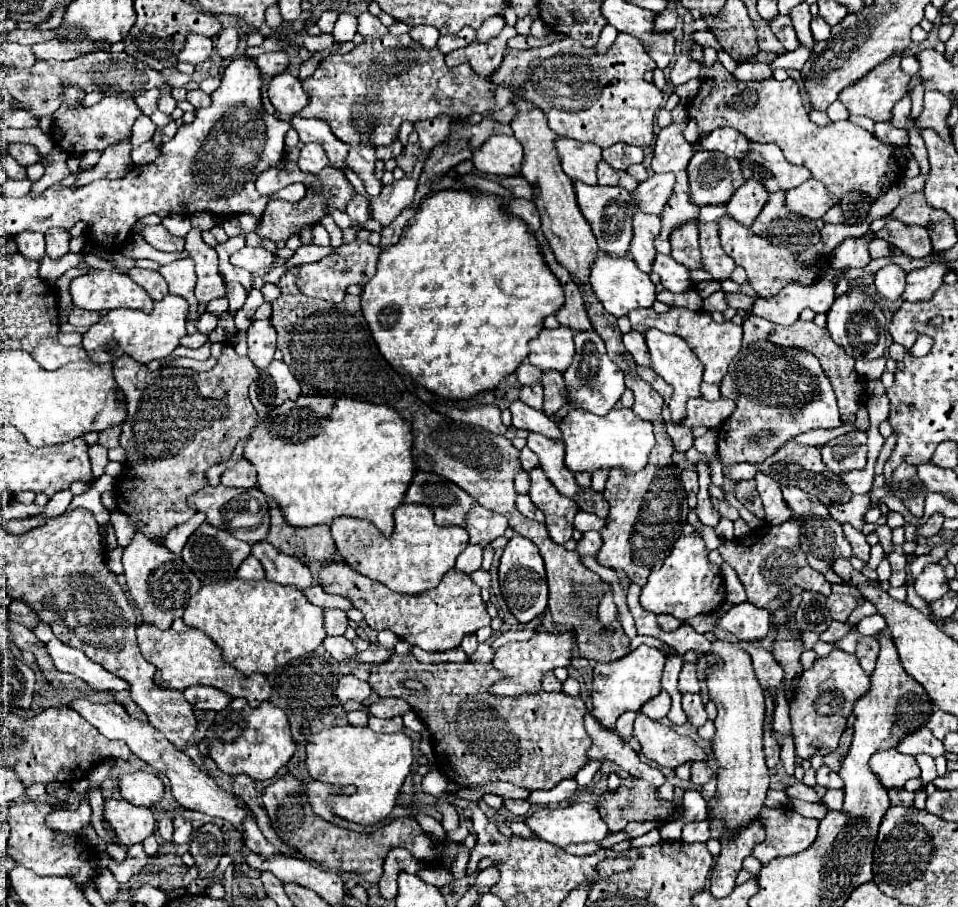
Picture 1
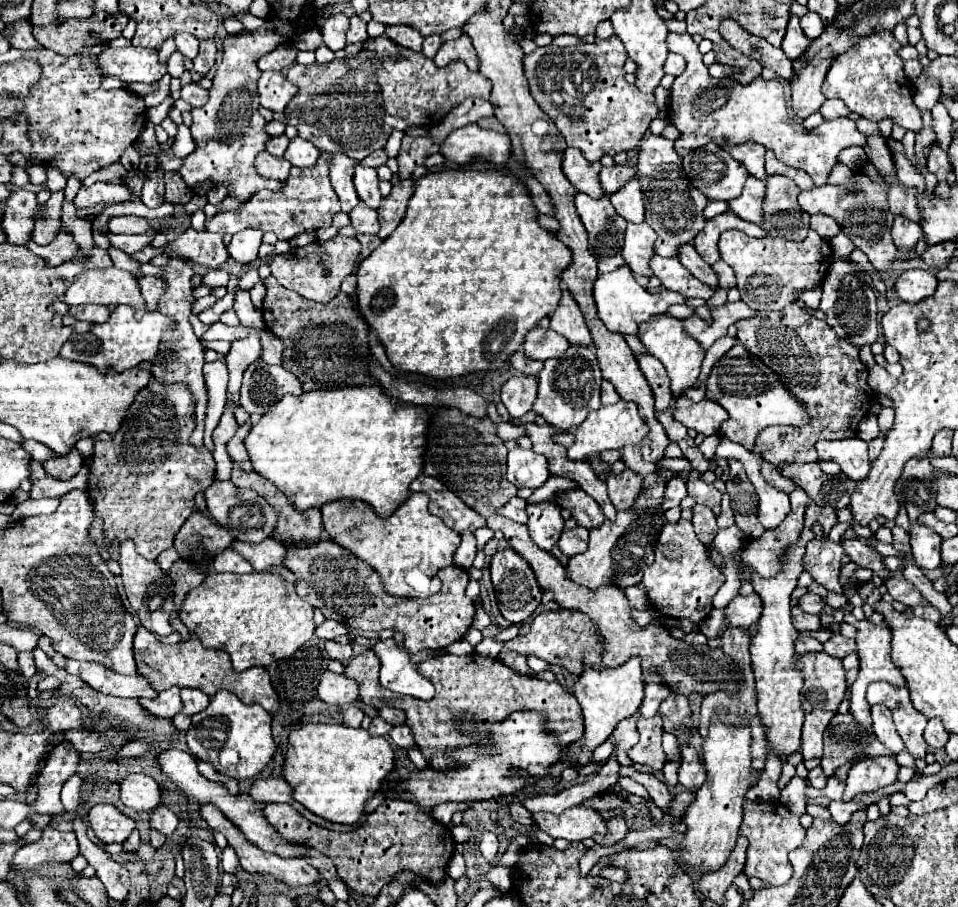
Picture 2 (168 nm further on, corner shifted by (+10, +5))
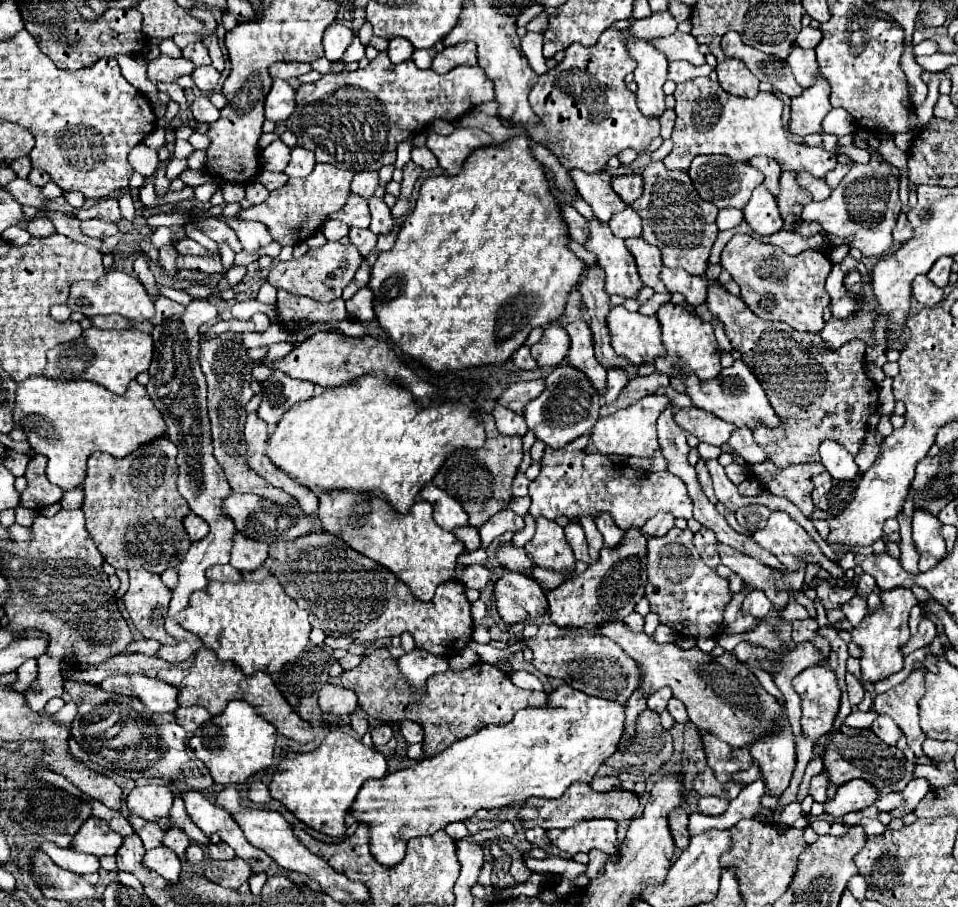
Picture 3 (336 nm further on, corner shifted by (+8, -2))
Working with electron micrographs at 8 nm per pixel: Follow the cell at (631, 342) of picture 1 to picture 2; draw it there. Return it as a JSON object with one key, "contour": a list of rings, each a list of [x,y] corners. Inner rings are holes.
{"contour":[[[650,354],[638,356],[638,364],[640,364],[640,370],[644,372],[648,384],[652,386],[652,392],[656,398],[656,414],[666,412],[670,408],[674,394],[670,394],[670,378],[668,378],[664,366]]]}

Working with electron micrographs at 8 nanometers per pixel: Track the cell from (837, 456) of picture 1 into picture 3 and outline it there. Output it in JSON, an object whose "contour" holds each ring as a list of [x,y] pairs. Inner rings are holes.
{"contour":[[[824,441],[820,445],[820,457],[822,457],[822,465],[834,479],[850,481],[858,477],[858,465],[842,445],[834,441]]]}

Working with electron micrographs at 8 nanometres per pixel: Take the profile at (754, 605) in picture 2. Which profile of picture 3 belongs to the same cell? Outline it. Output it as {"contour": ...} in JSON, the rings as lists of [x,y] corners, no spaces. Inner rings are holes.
{"contour":[[[754,589],[754,591],[744,599],[744,603],[742,603],[742,613],[744,613],[744,615],[752,615],[752,617],[756,617],[756,619],[764,619],[764,617],[768,617],[770,607],[772,607],[772,603],[766,599],[766,595],[764,595],[762,591]]]}

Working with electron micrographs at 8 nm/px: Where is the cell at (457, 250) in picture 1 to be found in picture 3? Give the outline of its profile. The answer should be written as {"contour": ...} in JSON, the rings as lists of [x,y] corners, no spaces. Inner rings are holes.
{"contour":[[[520,135],[520,137],[506,141],[504,145],[480,147],[466,159],[466,163],[458,175],[428,177],[422,183],[416,207],[402,223],[394,247],[386,253],[380,253],[372,267],[368,287],[374,293],[374,315],[380,323],[380,327],[388,333],[388,337],[400,347],[400,351],[404,355],[414,357],[430,371],[444,373],[444,371],[460,371],[460,369],[470,369],[470,367],[480,367],[480,365],[502,365],[512,357],[512,353],[516,349],[520,349],[524,345],[532,327],[548,327],[562,315],[568,293],[576,287],[576,283],[584,275],[586,263],[582,259],[578,259],[566,247],[568,241],[570,241],[570,237],[564,229],[564,221],[560,221],[560,213],[556,213],[556,199],[552,197],[552,193],[548,189],[548,181],[542,171],[542,165],[534,159],[534,155],[528,147],[528,139],[524,135]]]}

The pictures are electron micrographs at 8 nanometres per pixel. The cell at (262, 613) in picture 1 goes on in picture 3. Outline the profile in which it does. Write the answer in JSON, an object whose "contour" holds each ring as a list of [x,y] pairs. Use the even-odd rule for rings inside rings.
{"contour":[[[274,575],[260,583],[210,581],[208,589],[196,591],[190,597],[190,605],[178,615],[178,623],[198,635],[220,661],[236,663],[246,675],[256,671],[280,671],[306,649],[308,635],[312,631],[308,613],[284,593]]]}

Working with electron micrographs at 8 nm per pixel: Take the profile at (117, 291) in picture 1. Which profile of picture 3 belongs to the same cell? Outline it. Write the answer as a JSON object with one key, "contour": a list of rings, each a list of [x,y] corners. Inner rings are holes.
{"contour":[[[108,271],[98,281],[74,283],[70,289],[68,307],[72,311],[80,311],[86,317],[112,315],[112,313],[124,315],[126,319],[132,319],[132,321],[148,321],[154,317],[154,303],[150,299],[150,295],[146,293],[144,285],[136,277],[130,277],[128,273],[122,273],[122,271]]]}

